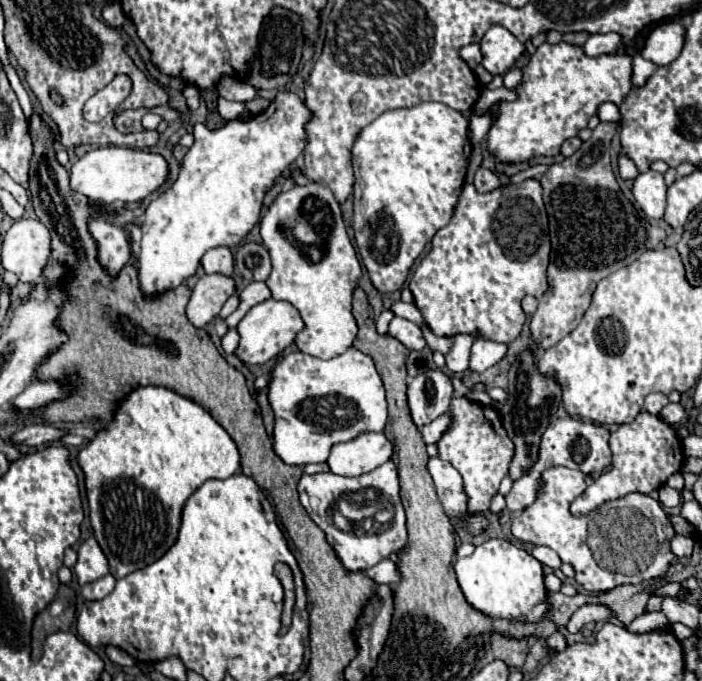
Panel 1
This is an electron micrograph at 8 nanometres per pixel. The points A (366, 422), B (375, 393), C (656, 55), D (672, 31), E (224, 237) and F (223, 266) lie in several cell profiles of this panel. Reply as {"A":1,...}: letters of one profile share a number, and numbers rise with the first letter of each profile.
{"A":1,"B":1,"C":2,"D":2,"E":3,"F":4}

